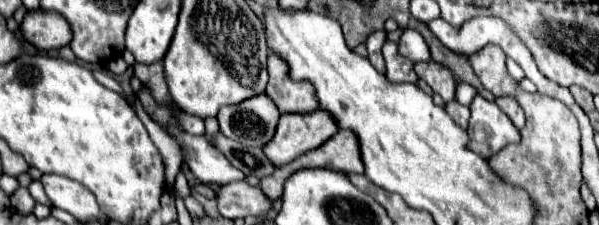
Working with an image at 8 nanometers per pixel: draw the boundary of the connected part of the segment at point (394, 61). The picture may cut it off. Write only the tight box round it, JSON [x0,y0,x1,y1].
[382,42,418,82]

